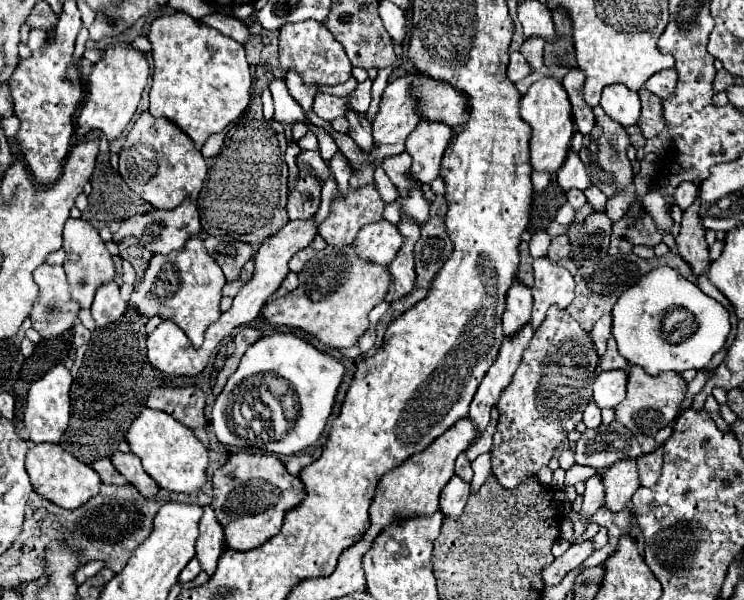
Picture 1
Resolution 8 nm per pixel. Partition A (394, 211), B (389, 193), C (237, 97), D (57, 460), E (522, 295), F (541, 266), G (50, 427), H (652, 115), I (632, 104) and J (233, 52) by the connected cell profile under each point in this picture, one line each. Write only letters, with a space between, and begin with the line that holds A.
A
B
C J
D
E
F
G
H
I

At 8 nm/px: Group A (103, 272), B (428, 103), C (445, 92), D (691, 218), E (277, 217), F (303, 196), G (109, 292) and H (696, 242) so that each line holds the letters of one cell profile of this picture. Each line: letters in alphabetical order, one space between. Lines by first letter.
A
B C
D H
E
F
G

